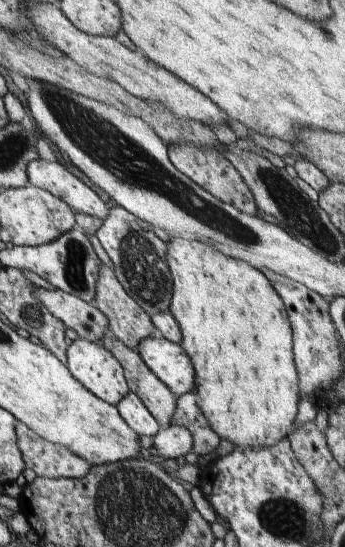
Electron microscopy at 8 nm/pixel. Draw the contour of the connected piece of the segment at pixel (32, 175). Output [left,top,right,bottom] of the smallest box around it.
[26,160,111,221]

